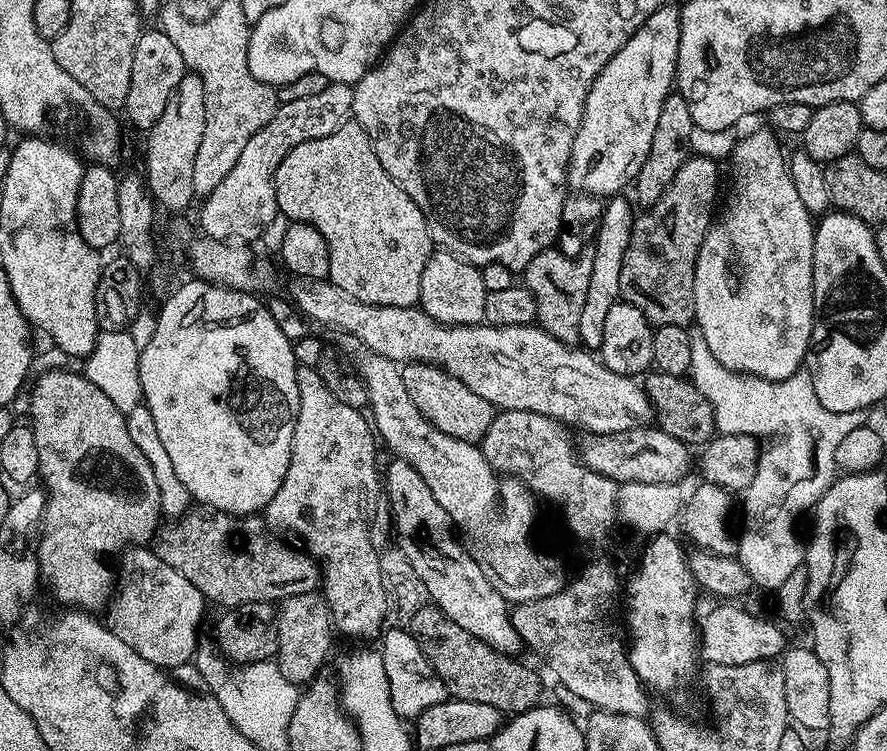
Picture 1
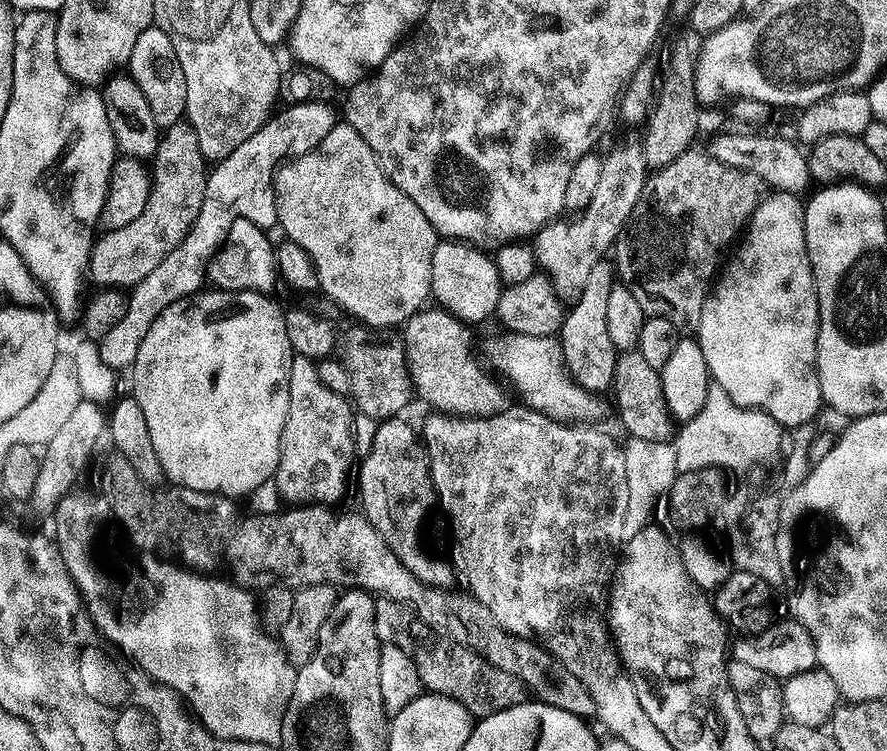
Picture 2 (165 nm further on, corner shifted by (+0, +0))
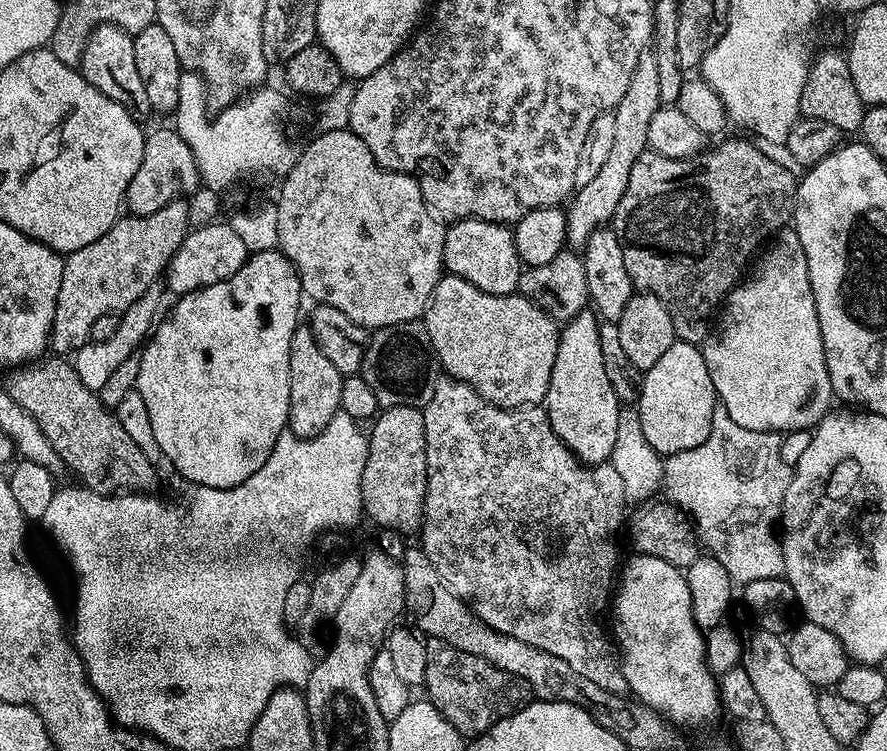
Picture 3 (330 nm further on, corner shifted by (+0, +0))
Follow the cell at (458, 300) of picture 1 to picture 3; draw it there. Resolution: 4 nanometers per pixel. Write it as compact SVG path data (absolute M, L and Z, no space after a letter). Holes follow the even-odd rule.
M457 220L445 227L444 266L451 275L466 278L478 290L499 296L511 296L517 291L522 271L512 228L485 220Z

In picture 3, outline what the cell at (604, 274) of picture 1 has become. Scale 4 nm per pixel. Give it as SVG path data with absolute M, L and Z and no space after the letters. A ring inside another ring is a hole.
M595 311L579 312L560 328L558 354L550 374L546 397L548 421L558 438L585 465L611 461L617 441L618 420L622 401L614 394L610 378L606 378L606 362L602 362L600 325Z

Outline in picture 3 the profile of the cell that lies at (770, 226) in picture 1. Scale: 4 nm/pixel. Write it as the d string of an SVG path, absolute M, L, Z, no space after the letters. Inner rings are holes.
M795 227L781 228L759 253L747 275L728 293L718 323L704 341L702 351L719 403L728 412L728 417L738 422L738 426L746 426L746 430L787 434L811 430L823 416L828 415L833 407L834 393L826 370L822 330L818 326L818 310L814 290L810 286L810 270Z

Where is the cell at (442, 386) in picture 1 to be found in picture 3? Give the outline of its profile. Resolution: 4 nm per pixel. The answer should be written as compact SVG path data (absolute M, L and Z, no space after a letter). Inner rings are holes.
M444 274L441 275L438 286L434 286L434 294L424 311L422 323L430 334L430 342L441 369L451 379L471 386L491 404L497 404L499 408L523 408L539 405L547 397L554 358L558 354L560 328L557 321L526 297L519 294L486 294L478 290L478 286L466 282L466 278Z

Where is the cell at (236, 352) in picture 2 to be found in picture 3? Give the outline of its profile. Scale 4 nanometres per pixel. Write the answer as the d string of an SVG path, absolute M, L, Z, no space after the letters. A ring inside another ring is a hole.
M276 248L267 249L265 252L252 252L236 274L226 278L225 281L216 282L202 289L181 295L173 306L172 313L161 319L155 325L150 339L143 345L139 353L140 365L135 391L142 394L142 402L146 402L146 411L150 413L150 426L154 426L154 438L162 450L164 460L172 463L186 479L189 485L202 488L233 488L250 474L258 474L270 458L280 433L288 427L288 411L290 410L290 338L294 338L294 330L298 327L296 320L300 316L300 300L302 289L296 268L284 257L284 253Z

